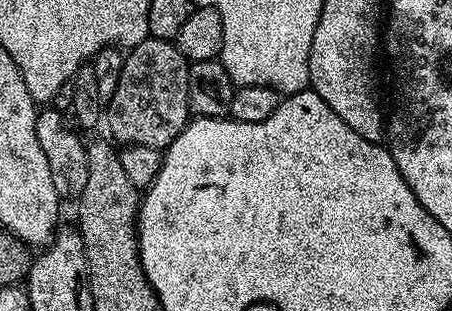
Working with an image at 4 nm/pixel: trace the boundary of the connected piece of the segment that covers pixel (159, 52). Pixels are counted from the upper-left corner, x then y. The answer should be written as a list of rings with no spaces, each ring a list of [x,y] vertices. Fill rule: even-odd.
[[[146,36],[140,44],[132,47],[124,55],[122,71],[119,72],[119,84],[116,85],[114,95],[107,103],[107,126],[109,122],[109,130],[118,143],[164,151],[165,147],[170,146],[179,136],[179,132],[183,132],[183,128],[189,125],[191,121],[189,106],[198,118],[222,117],[229,109],[234,89],[234,83],[229,81],[229,73],[219,60],[188,62],[177,51],[172,41]]]

